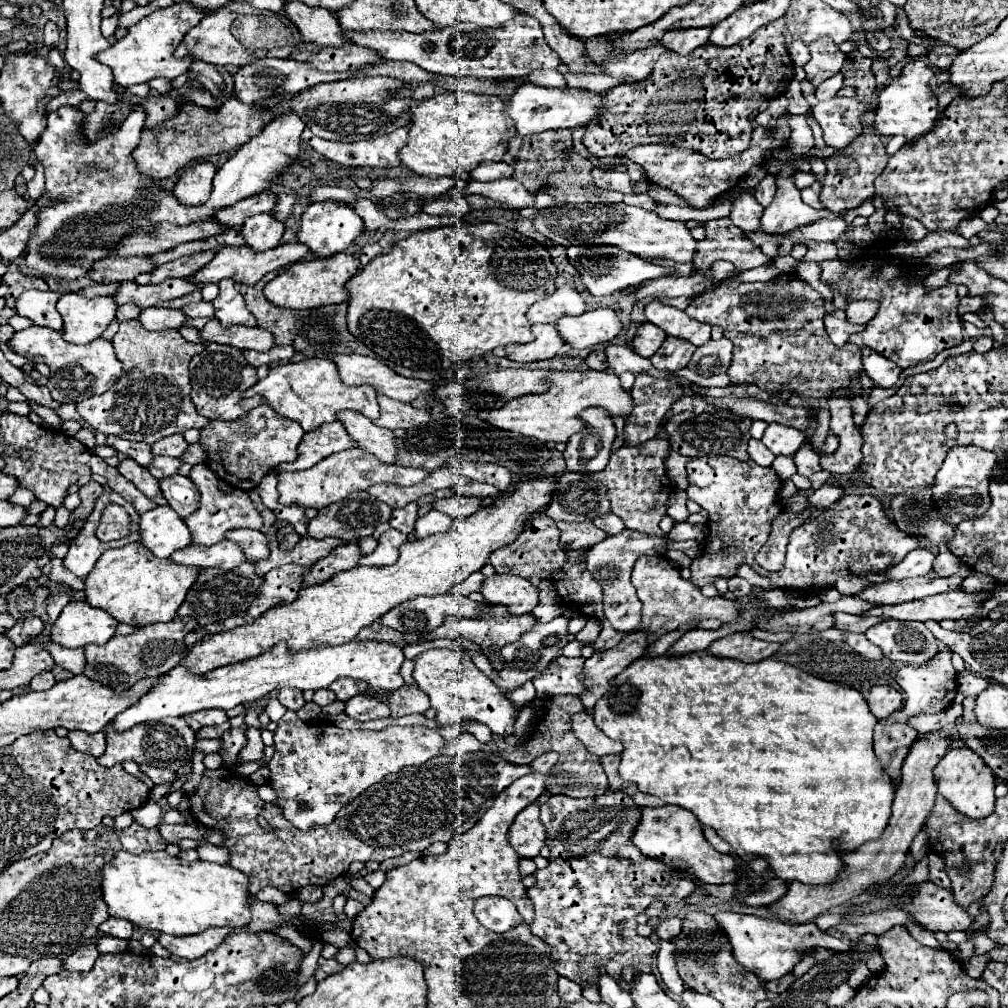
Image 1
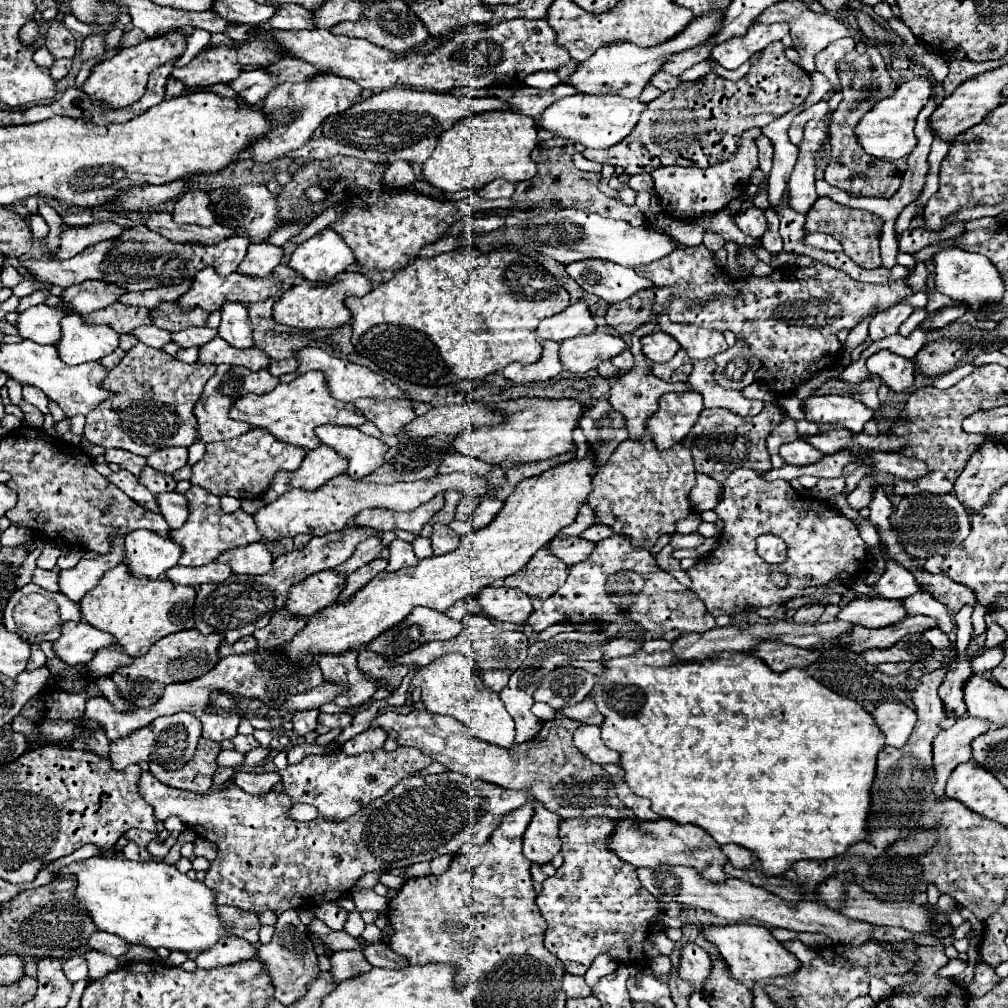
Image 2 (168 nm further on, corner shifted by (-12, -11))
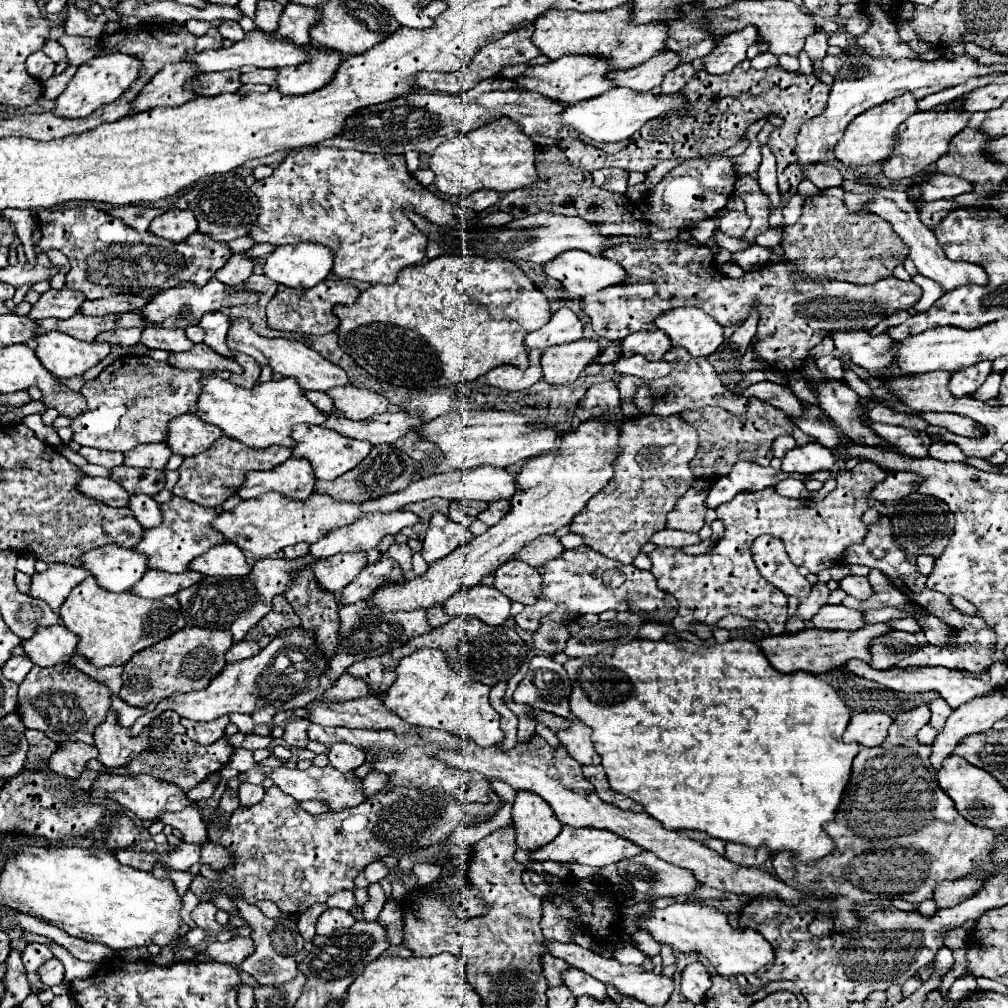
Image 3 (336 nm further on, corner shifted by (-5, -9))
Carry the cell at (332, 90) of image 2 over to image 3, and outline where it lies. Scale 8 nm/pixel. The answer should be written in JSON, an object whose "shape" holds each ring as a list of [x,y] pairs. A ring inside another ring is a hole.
{"shape":[[[320,50],[312,64],[300,64],[300,68],[282,68],[276,84],[282,94],[310,94],[328,86],[340,64],[340,52]]]}

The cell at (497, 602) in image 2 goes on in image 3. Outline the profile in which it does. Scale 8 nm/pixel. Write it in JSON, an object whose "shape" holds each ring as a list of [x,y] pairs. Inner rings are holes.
{"shape":[[[472,586],[472,588],[460,588],[452,598],[444,602],[446,614],[454,616],[476,616],[484,624],[490,626],[500,626],[510,618],[510,606],[512,600],[504,596],[498,588],[494,586]]]}

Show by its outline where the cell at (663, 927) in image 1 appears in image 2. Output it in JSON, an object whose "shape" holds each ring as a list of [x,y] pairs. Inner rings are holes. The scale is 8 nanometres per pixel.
{"shape":[[[687,942],[683,946],[683,954],[681,954],[679,976],[683,980],[687,980],[695,992],[701,992],[707,978],[709,978],[709,974],[711,974],[711,958],[709,958],[709,954],[703,948],[699,948],[697,944]]]}

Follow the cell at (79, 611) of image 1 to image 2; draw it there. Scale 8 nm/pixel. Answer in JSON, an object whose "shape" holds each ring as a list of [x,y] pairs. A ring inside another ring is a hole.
{"shape":[[[65,622],[61,626],[61,636],[53,642],[53,652],[63,662],[87,664],[99,648],[111,646],[113,636],[93,628],[87,622]]]}

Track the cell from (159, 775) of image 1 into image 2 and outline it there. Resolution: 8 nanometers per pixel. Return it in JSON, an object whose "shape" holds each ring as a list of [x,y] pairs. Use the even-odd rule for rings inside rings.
{"shape":[[[199,738],[193,758],[187,764],[183,764],[181,768],[167,770],[155,762],[149,762],[149,770],[157,780],[165,782],[167,786],[205,794],[209,790],[213,774],[217,770],[217,754],[219,752],[221,752],[221,746],[217,742]]]}

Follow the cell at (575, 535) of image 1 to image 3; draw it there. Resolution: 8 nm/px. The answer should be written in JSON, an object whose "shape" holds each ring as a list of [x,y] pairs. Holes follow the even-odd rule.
{"shape":[[[540,536],[532,540],[532,544],[526,544],[514,558],[520,558],[532,566],[542,566],[554,558],[558,558],[566,548],[556,536]]]}

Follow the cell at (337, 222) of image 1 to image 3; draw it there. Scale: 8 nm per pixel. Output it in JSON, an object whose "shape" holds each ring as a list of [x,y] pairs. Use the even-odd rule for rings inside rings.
{"shape":[[[324,244],[278,246],[264,264],[264,274],[290,288],[312,288],[334,268],[334,252]]]}

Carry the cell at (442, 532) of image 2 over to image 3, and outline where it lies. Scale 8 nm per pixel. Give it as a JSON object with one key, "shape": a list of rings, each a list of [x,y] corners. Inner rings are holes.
{"shape":[[[434,514],[430,520],[430,530],[424,538],[424,546],[422,546],[422,556],[428,564],[444,558],[446,554],[450,554],[452,550],[460,548],[462,544],[466,544],[472,538],[472,532],[462,526],[456,524],[450,516],[444,514]]]}

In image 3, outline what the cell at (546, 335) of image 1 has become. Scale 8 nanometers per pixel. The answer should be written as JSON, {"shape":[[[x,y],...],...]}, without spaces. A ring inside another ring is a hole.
{"shape":[[[530,350],[528,356],[530,356],[530,366],[526,370],[514,368],[510,364],[496,366],[494,370],[490,370],[486,374],[488,384],[504,388],[504,390],[526,390],[532,384],[536,384],[538,380],[542,380],[542,372],[540,372],[542,350]]]}

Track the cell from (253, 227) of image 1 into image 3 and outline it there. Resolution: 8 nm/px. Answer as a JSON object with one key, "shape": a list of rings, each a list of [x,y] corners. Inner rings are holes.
{"shape":[[[236,252],[230,256],[228,264],[216,272],[216,280],[230,284],[230,286],[240,286],[248,280],[248,276],[254,272],[254,260],[246,256],[244,252]]]}

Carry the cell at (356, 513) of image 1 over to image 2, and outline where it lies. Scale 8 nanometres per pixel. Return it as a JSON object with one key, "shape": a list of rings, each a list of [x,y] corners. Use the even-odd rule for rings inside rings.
{"shape":[[[347,526],[341,532],[315,536],[301,550],[291,550],[273,560],[273,568],[263,576],[239,576],[233,574],[227,582],[203,584],[197,588],[195,598],[195,628],[201,634],[223,634],[227,644],[237,642],[239,638],[251,636],[257,628],[267,626],[275,612],[279,612],[287,600],[289,588],[303,582],[307,576],[321,570],[331,570],[343,564],[357,548],[357,544],[369,536],[375,536],[373,530],[359,530],[357,526]]]}

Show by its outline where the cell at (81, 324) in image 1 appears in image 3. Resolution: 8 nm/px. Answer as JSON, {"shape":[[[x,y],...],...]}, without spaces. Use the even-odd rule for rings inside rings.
{"shape":[[[52,330],[36,338],[36,356],[58,378],[72,378],[84,374],[98,362],[102,362],[110,346],[106,342],[84,342],[76,340],[64,332]]]}

